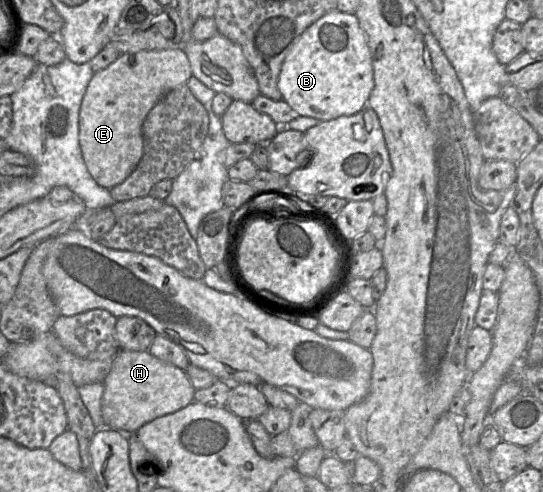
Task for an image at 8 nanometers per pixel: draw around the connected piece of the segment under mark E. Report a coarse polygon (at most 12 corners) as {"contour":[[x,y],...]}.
{"contour":[[181,47],[124,53],[94,73],[79,143],[111,189],[143,155],[142,126],[187,83]]}

